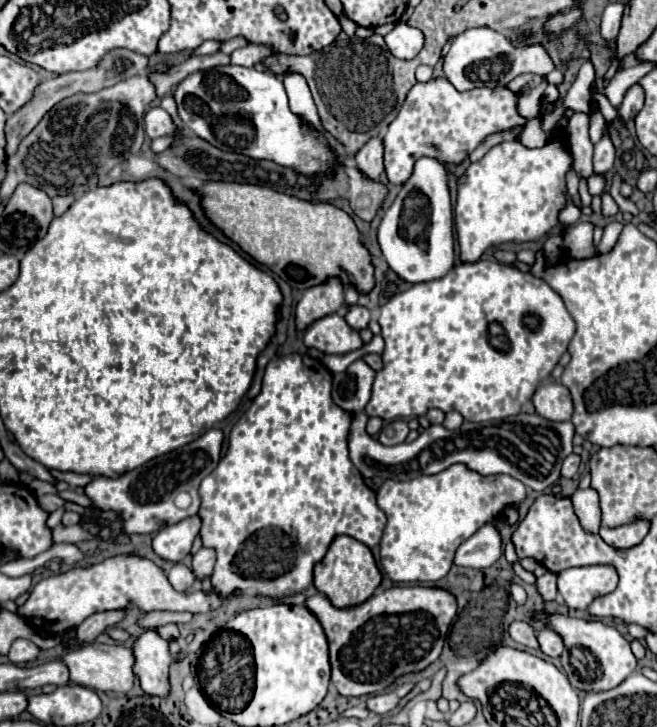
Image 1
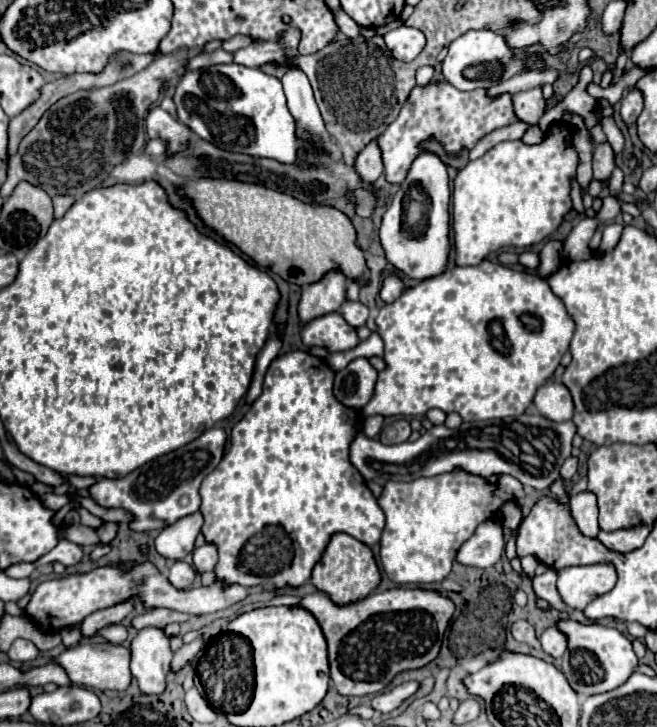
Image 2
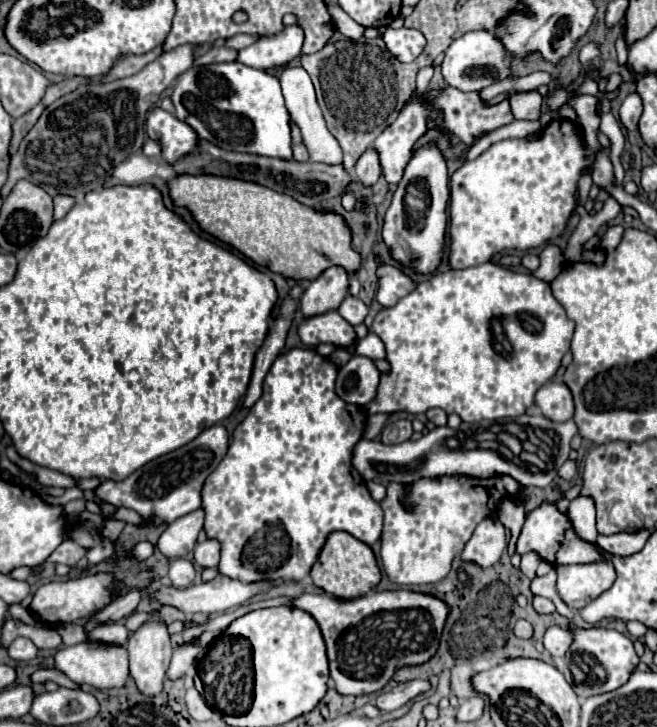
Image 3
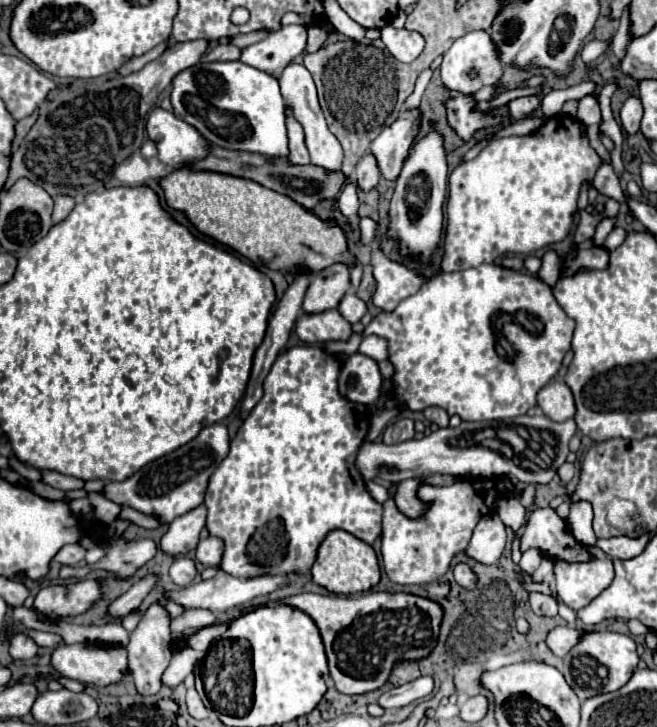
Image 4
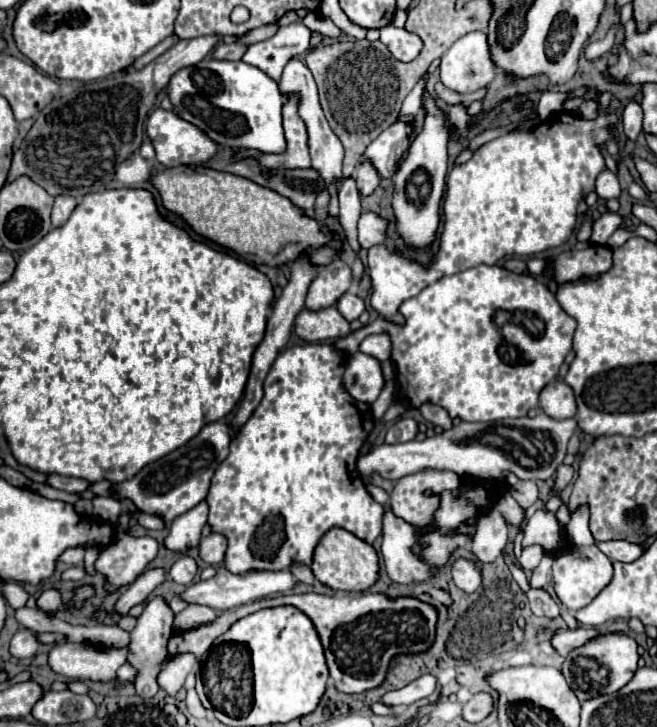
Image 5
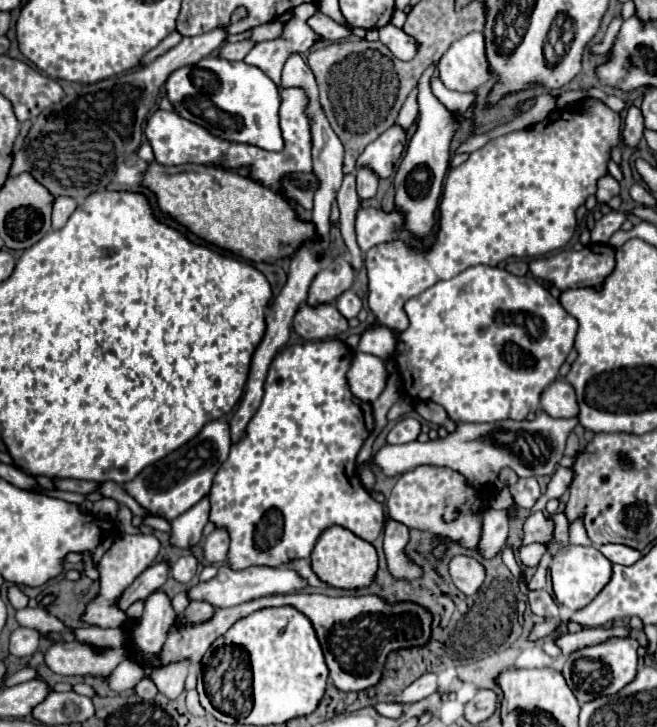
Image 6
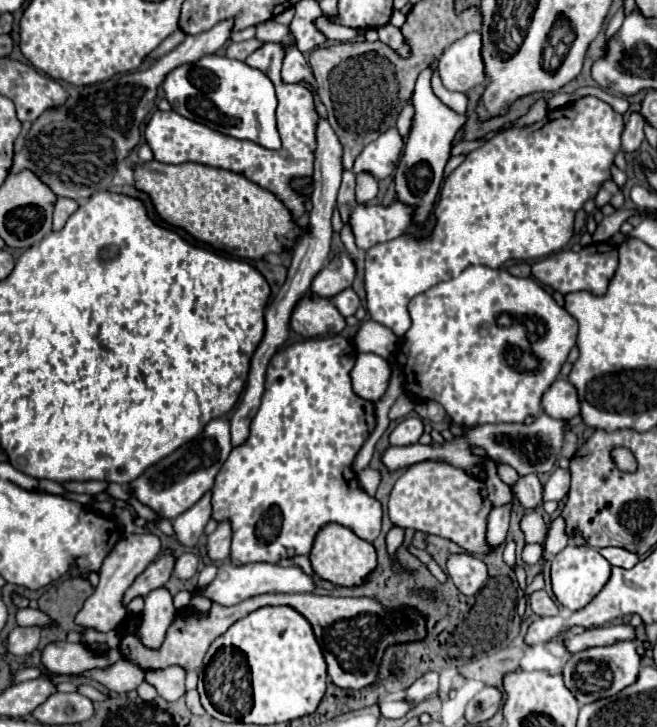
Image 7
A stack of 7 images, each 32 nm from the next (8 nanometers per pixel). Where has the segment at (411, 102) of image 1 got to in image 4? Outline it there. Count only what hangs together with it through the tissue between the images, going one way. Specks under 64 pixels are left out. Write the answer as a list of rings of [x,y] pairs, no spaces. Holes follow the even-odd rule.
[[[448,90],[448,96],[444,98],[446,114],[448,114],[448,126],[454,128],[454,132],[464,140],[470,142],[474,134],[482,128],[492,128],[502,122],[510,120],[508,106],[500,106],[488,112],[476,110],[476,100],[470,94]],[[418,108],[404,110],[398,120],[392,126],[384,128],[384,132],[372,142],[370,152],[376,156],[378,168],[386,180],[398,180],[408,152],[420,132],[420,124],[422,112]]]

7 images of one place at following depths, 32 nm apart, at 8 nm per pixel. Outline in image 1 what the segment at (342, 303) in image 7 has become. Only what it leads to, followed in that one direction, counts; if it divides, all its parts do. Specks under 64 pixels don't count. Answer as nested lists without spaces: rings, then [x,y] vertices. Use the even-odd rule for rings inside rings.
[[[352,306],[346,314],[344,314],[344,318],[346,318],[346,322],[354,328],[354,330],[366,330],[368,328],[368,324],[370,324],[370,310],[368,308],[364,308],[364,306]]]

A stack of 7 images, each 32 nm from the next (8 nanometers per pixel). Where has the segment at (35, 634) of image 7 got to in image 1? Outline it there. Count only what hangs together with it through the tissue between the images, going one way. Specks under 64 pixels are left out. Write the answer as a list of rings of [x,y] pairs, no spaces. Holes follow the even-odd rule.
[[[16,640],[12,644],[12,648],[10,648],[8,658],[10,658],[12,664],[26,664],[26,662],[36,660],[38,654],[40,654],[40,648],[34,642],[30,642],[30,640]]]

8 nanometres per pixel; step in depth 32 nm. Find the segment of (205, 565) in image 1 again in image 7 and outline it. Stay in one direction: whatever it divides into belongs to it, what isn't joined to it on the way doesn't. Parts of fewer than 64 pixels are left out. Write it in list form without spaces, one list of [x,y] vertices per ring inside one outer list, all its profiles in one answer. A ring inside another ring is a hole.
[[[218,524],[218,528],[206,540],[208,558],[212,562],[226,560],[230,554],[230,540],[232,540],[232,532],[230,532],[228,524]]]

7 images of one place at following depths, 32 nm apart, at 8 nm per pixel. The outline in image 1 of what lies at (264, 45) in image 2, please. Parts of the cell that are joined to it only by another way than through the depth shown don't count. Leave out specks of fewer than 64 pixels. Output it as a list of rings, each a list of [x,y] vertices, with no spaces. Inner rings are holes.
[[[248,44],[242,48],[235,50],[231,55],[231,64],[244,67],[253,67],[254,64],[260,64],[264,60],[264,56],[274,54],[272,48],[260,48],[256,44]]]

